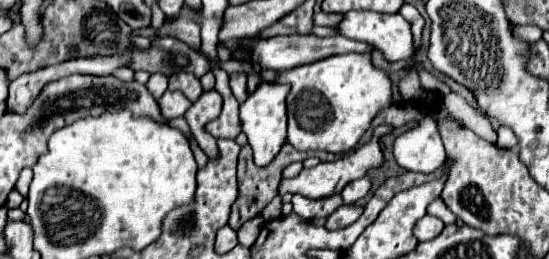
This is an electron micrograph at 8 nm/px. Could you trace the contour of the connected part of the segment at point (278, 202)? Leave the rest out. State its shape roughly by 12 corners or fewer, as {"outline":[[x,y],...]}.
{"outline":[[277,195],[261,215],[265,222],[281,214],[282,197]]}

